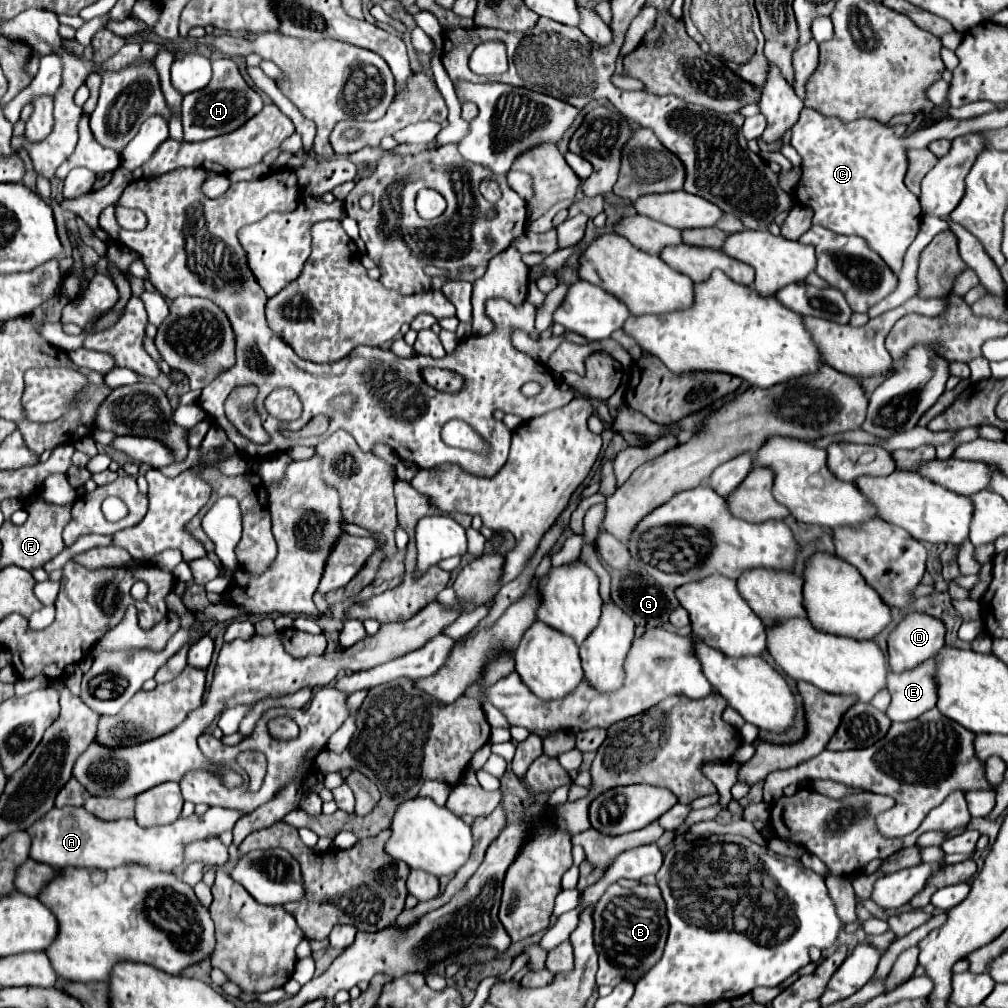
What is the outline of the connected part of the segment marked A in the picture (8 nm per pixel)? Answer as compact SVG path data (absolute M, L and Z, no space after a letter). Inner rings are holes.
M52 808L38 824L28 828L32 836L30 858L42 864L50 864L54 868L100 868L110 870L128 864L140 864L152 870L174 872L184 864L184 848L194 840L204 840L210 835L219 836L226 830L232 830L236 822L242 818L236 810L226 808L210 808L204 816L188 816L178 818L174 824L168 826L152 826L142 828L136 820L114 820L104 822L96 816L88 814L84 808Z

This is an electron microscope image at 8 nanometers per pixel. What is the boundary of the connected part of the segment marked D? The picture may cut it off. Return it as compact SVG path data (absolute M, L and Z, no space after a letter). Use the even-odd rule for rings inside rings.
M908 612L888 638L892 672L904 672L936 656L944 646L944 624L920 612Z

